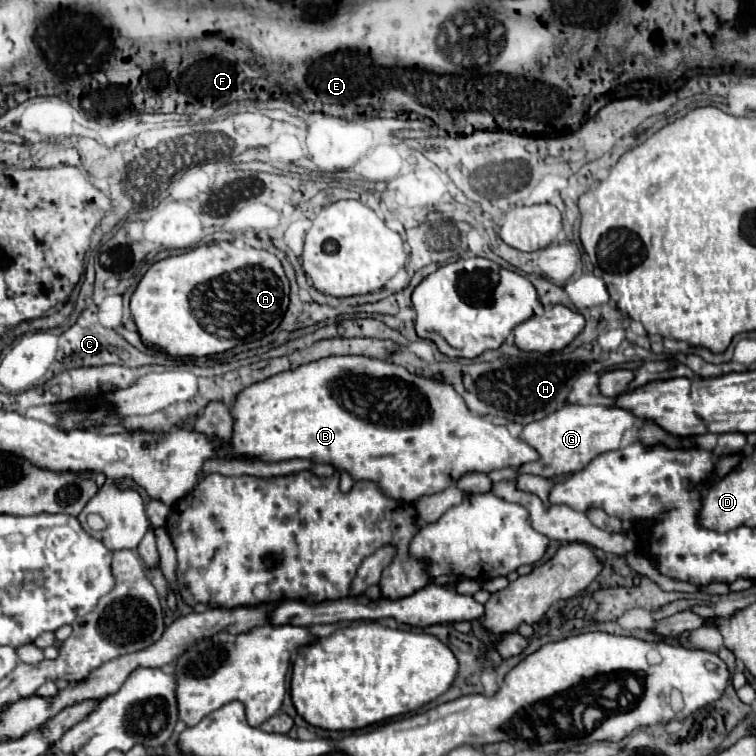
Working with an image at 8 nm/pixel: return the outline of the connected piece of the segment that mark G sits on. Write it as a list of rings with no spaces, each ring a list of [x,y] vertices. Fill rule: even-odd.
[[[565,404],[552,414],[548,414],[546,418],[524,426],[520,438],[538,450],[540,460],[528,462],[526,466],[520,466],[518,470],[522,474],[534,474],[542,478],[574,474],[586,468],[596,456],[610,450],[618,450],[622,434],[630,430],[634,422],[636,422],[636,416],[630,410],[620,408],[616,404],[608,404],[608,406]]]

